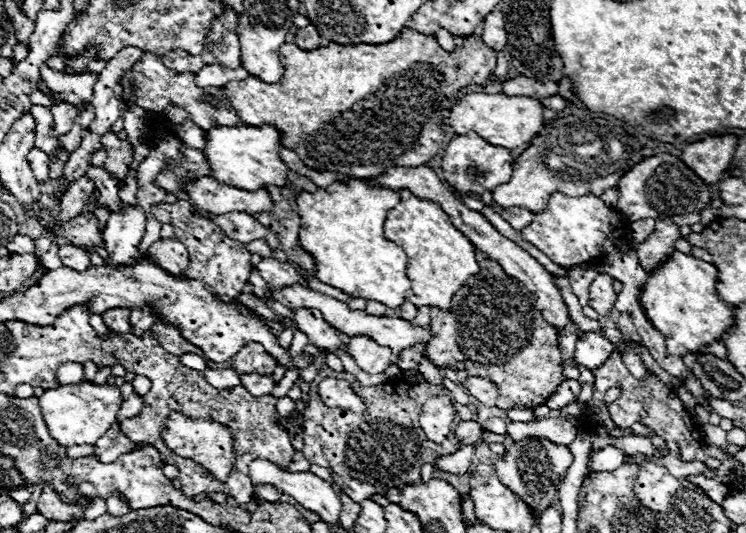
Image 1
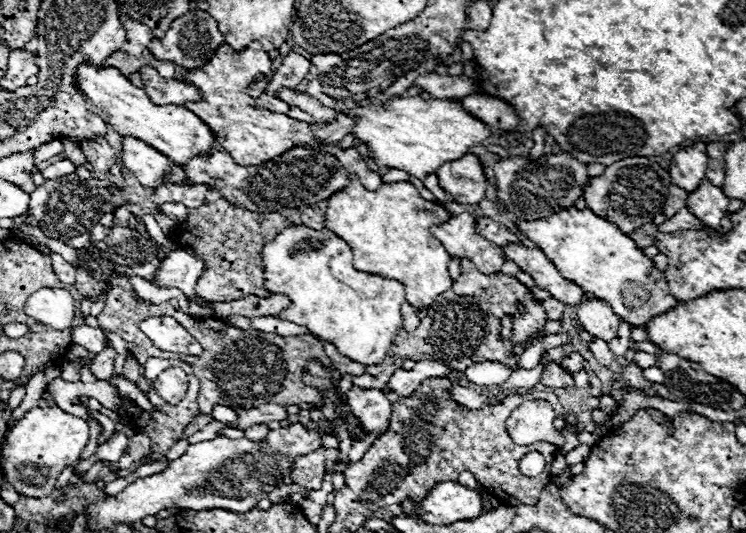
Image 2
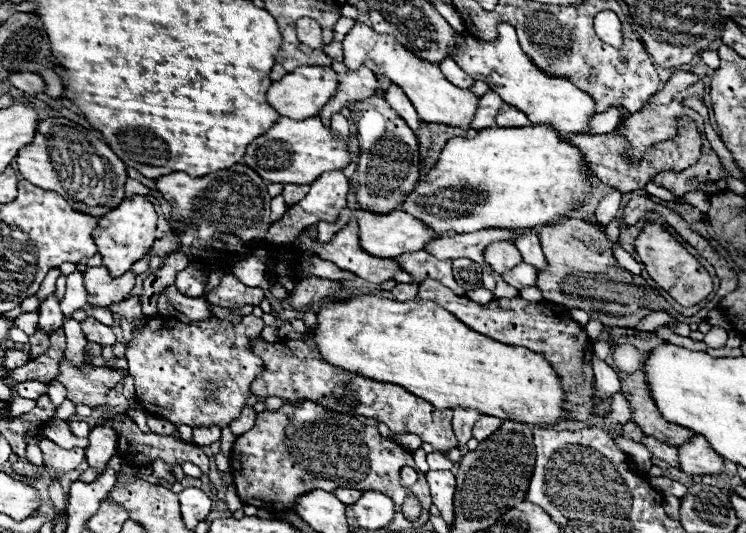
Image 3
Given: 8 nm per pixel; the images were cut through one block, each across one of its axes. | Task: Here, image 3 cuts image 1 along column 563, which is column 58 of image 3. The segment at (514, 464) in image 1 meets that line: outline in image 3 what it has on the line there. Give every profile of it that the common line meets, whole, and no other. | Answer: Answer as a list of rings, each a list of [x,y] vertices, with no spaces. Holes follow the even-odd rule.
[[[44,440],[40,444],[44,454],[44,470],[50,478],[60,478],[62,474],[68,474],[80,466],[84,460],[84,448],[72,448],[64,450],[52,440]]]

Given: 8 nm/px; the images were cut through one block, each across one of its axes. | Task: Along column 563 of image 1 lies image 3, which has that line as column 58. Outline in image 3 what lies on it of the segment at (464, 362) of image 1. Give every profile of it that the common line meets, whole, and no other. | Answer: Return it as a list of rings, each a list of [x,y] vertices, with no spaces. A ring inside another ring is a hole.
[[[60,358],[58,380],[68,390],[68,400],[74,404],[86,404],[90,408],[104,406],[106,394],[122,380],[122,370],[108,366],[92,366],[88,362],[82,368],[72,366],[68,358]]]

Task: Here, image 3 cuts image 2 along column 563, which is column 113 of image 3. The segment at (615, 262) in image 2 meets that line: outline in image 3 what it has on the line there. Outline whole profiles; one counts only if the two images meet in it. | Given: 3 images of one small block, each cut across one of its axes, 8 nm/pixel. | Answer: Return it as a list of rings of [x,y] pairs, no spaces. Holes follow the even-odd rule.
[[[140,194],[126,198],[120,206],[116,206],[112,212],[100,218],[94,230],[94,242],[112,276],[122,276],[126,270],[132,268],[134,262],[146,256],[146,252],[150,250],[156,238],[156,222],[158,222],[158,214],[154,204],[150,202],[148,196],[140,196]]]

